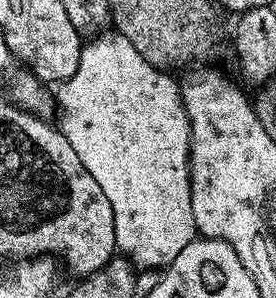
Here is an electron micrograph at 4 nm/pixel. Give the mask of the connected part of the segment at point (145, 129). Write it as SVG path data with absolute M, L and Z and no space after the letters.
M112 31L83 44L80 63L76 67L76 75L61 82L57 86L58 93L56 89L56 105L60 113L62 109L62 122L60 122L62 133L68 139L68 143L72 143L72 151L76 151L76 155L80 155L80 163L84 163L84 167L88 167L88 175L92 175L92 179L96 179L96 183L100 183L100 191L104 191L108 203L112 203L116 243L118 244L117 252L139 270L165 270L166 266L172 264L176 259L176 255L180 255L180 251L184 251L184 247L188 247L188 243L196 240L196 230L192 219L192 191L190 190L190 124L188 115L182 106L179 82L173 81L170 77L173 76L169 72L149 65L140 55L140 51L136 51L136 47L132 47L132 43L128 43L128 39L124 39L116 31Z

